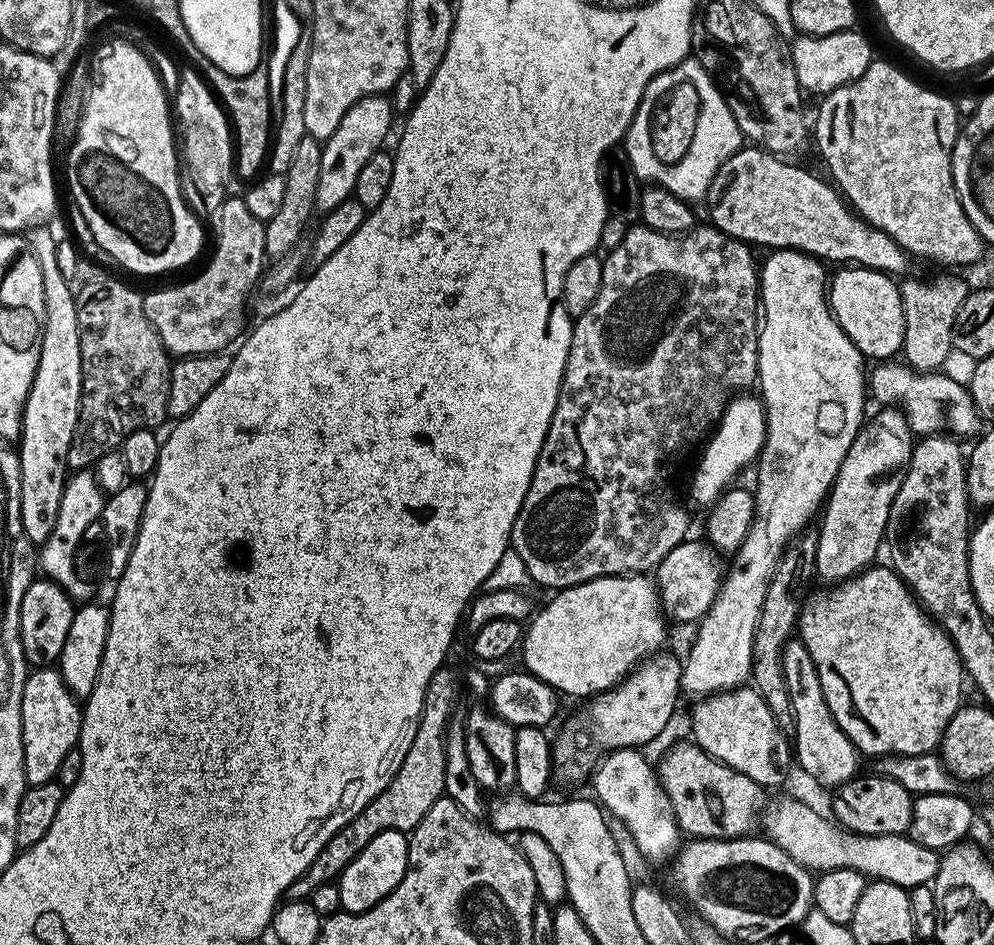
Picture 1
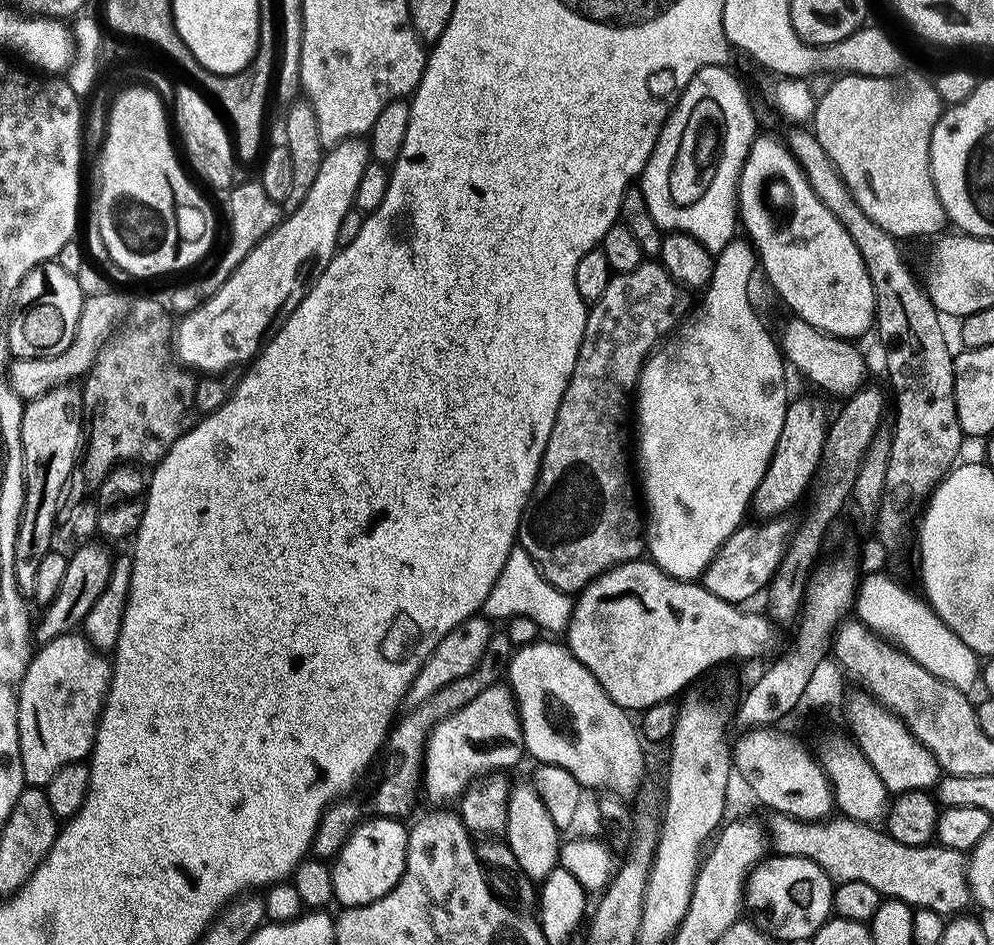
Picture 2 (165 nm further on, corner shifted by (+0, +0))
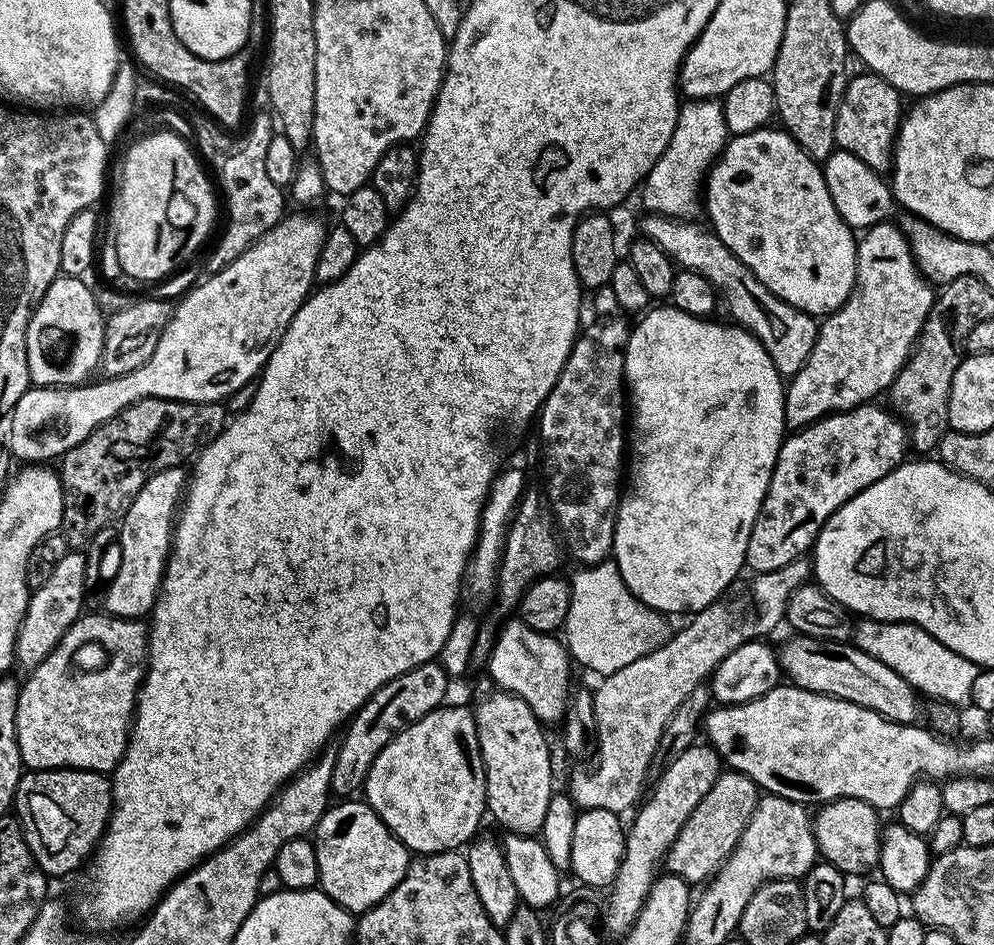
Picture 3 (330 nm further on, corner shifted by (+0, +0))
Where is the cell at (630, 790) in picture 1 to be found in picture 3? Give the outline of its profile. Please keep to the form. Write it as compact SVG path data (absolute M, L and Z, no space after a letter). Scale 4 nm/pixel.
M508 623L497 631L495 646L486 662L493 683L521 696L541 723L559 723L568 708L572 693L572 660L567 647L551 633L528 629L528 632L508 632Z

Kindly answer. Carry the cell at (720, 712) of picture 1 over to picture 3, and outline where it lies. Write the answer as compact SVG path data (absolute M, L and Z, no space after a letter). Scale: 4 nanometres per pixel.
M845 796L827 801L821 808L812 821L819 855L845 874L873 871L880 863L881 813L865 800Z

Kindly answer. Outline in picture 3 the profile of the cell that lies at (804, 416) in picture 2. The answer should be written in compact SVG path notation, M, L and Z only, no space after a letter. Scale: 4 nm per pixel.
M885 222L867 229L856 245L856 284L848 300L837 312L823 317L817 340L805 364L787 381L784 390L785 425L789 429L799 430L815 420L821 420L823 416L848 412L860 404L875 401L879 392L880 395L887 393L911 356L936 298L933 285L920 275L920 267L912 257L908 238L899 223Z

